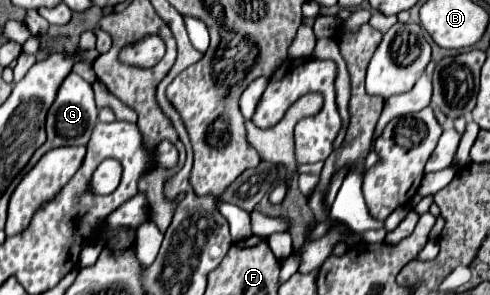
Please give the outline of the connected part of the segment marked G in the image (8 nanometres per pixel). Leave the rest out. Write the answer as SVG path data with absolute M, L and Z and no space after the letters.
M70 73L62 81L54 103L48 109L48 115L46 115L46 143L40 149L36 149L38 153L34 153L34 161L38 161L46 153L46 149L54 149L56 145L86 145L88 137L92 133L92 125L96 125L96 121L98 121L96 117L98 117L98 107L96 107L96 101L94 101L92 85L86 83L80 75Z

